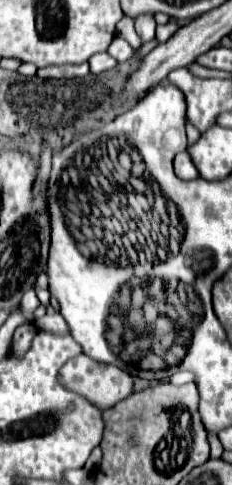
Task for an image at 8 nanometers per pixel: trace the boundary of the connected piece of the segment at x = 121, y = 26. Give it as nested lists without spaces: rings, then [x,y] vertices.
[[[124,16],[116,26],[116,32],[118,36],[125,38],[127,42],[132,46],[134,52],[137,52],[140,47],[142,46],[141,39],[139,38],[138,34],[136,33],[134,27],[134,19]]]

